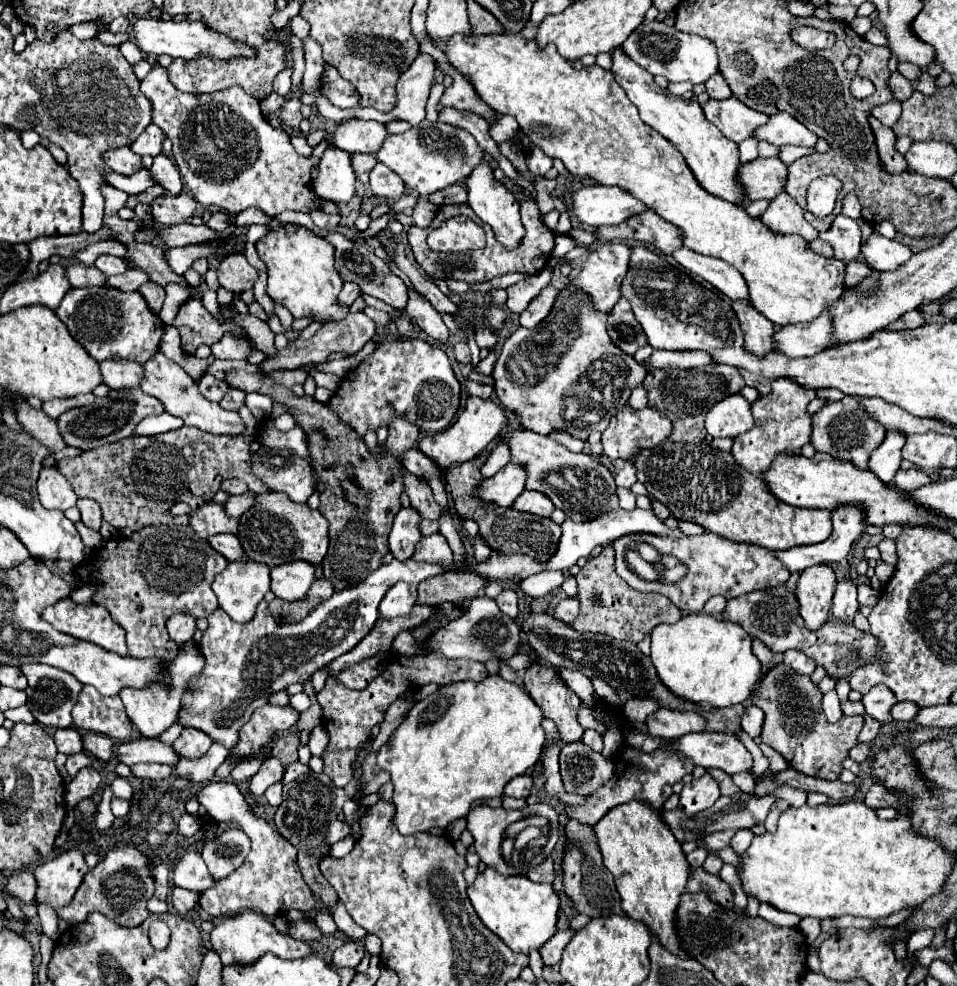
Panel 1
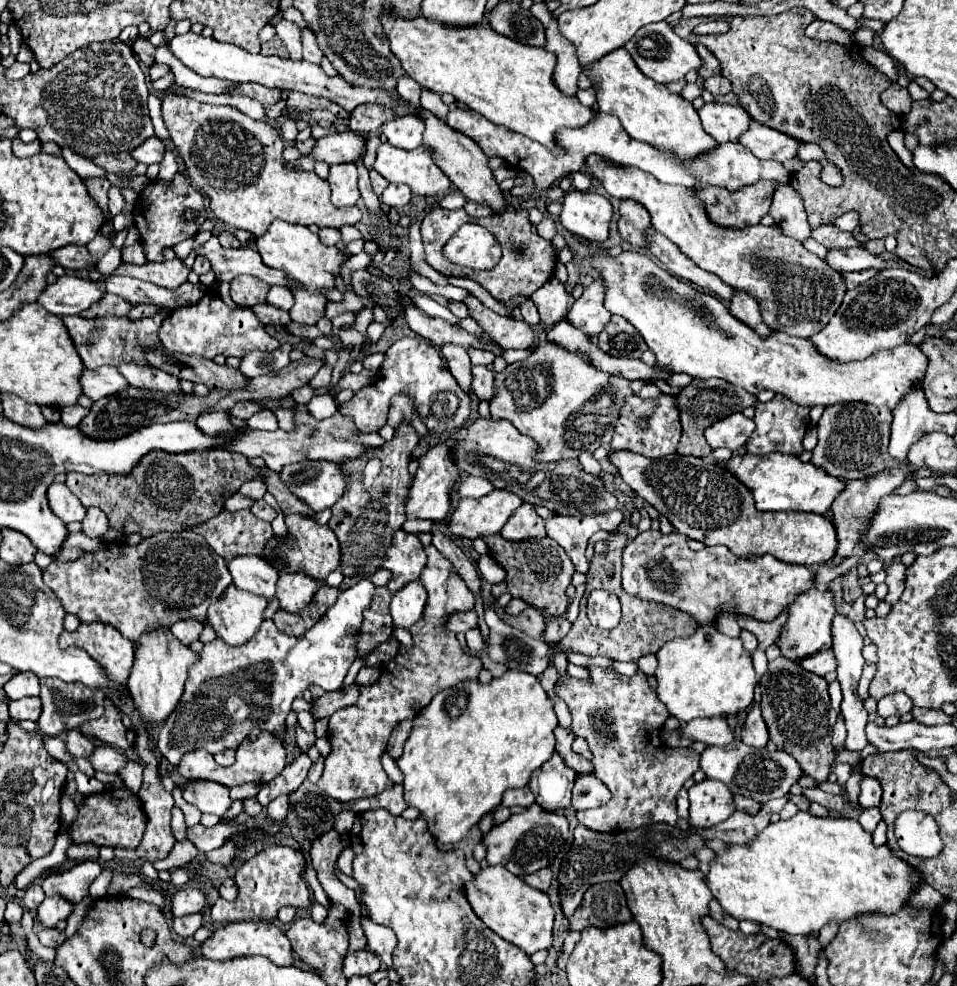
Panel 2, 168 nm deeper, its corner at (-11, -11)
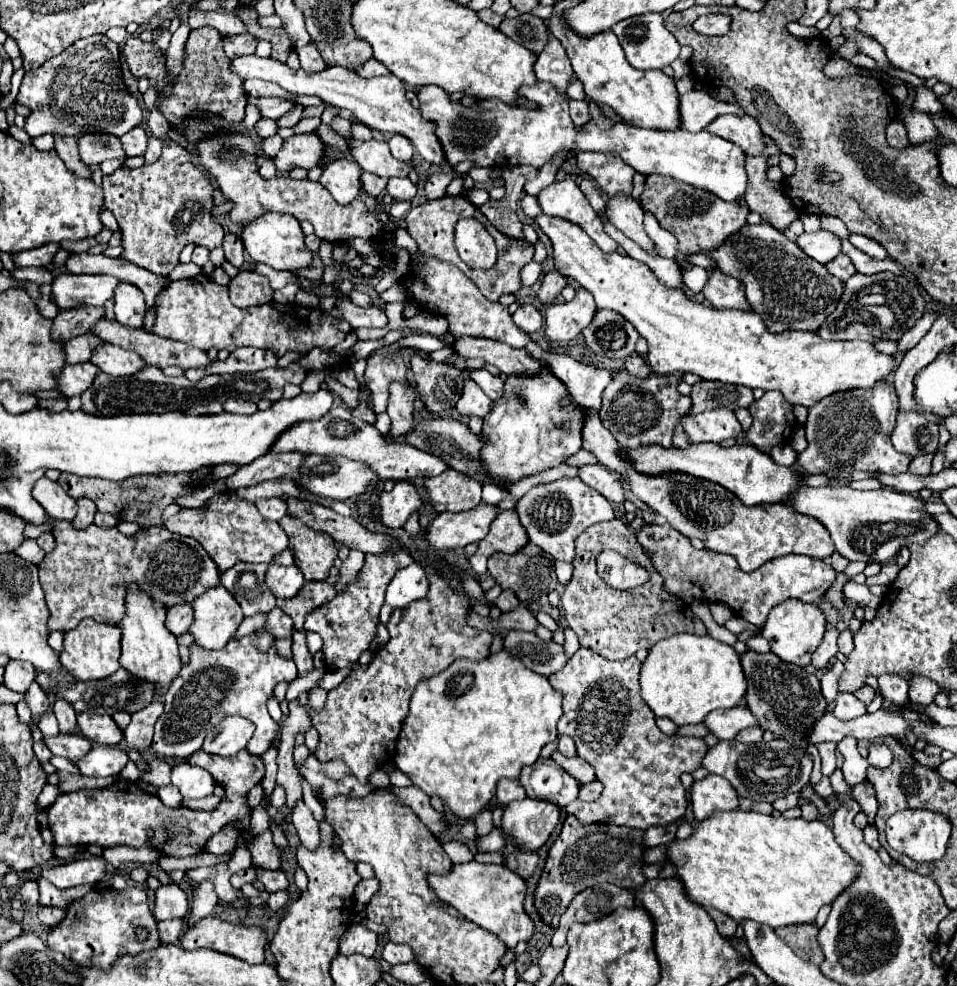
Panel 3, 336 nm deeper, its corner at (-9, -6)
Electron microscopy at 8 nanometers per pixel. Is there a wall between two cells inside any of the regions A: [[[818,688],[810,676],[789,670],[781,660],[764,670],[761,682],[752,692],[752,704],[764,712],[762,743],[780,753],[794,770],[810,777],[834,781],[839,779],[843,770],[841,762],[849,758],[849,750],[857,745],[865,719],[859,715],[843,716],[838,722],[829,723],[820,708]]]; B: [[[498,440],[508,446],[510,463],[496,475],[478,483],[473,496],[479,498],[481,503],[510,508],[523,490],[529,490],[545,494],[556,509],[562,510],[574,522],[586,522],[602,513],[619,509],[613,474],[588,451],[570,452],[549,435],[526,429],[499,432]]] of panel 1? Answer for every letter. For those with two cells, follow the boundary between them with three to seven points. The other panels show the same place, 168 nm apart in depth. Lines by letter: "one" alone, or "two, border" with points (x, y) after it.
A: one
B: two, border (510, 463), (518, 464), (524, 470), (525, 489)

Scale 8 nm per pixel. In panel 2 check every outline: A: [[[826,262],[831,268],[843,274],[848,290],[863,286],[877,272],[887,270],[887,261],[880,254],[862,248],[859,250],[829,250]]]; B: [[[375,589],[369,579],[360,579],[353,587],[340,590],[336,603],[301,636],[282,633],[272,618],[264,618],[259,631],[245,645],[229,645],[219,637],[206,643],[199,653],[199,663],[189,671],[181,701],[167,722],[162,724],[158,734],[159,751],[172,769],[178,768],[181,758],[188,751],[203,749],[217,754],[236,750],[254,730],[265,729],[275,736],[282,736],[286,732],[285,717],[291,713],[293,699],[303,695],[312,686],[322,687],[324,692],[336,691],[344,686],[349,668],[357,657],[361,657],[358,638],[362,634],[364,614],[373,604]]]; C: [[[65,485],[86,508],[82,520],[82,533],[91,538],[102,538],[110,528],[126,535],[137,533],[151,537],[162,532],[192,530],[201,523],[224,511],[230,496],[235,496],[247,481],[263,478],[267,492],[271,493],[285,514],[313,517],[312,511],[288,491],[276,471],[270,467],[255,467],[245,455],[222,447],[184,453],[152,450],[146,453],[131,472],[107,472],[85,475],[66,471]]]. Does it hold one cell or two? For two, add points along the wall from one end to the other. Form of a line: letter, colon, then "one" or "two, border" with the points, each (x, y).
A: two, border (877, 271), (866, 268), (864, 270), (848, 271), (843, 274)
B: one
C: two, border (86, 508), (96, 506), (108, 518), (110, 527)

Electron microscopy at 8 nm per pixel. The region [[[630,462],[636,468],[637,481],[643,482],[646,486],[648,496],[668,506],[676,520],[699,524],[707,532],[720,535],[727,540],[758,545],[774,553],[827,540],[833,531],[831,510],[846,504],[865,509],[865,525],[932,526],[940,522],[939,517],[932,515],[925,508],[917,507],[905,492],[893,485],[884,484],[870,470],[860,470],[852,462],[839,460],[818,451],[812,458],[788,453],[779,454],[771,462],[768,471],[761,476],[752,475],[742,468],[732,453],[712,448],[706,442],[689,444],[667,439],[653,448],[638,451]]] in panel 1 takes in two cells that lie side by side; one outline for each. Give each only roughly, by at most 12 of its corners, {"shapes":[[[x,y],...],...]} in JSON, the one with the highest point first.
{"shapes":[[[708,443],[630,462],[679,521],[774,553],[819,544],[831,511],[780,502]],[[818,451],[761,477],[790,506],[865,509],[865,525],[940,522],[870,470]]]}

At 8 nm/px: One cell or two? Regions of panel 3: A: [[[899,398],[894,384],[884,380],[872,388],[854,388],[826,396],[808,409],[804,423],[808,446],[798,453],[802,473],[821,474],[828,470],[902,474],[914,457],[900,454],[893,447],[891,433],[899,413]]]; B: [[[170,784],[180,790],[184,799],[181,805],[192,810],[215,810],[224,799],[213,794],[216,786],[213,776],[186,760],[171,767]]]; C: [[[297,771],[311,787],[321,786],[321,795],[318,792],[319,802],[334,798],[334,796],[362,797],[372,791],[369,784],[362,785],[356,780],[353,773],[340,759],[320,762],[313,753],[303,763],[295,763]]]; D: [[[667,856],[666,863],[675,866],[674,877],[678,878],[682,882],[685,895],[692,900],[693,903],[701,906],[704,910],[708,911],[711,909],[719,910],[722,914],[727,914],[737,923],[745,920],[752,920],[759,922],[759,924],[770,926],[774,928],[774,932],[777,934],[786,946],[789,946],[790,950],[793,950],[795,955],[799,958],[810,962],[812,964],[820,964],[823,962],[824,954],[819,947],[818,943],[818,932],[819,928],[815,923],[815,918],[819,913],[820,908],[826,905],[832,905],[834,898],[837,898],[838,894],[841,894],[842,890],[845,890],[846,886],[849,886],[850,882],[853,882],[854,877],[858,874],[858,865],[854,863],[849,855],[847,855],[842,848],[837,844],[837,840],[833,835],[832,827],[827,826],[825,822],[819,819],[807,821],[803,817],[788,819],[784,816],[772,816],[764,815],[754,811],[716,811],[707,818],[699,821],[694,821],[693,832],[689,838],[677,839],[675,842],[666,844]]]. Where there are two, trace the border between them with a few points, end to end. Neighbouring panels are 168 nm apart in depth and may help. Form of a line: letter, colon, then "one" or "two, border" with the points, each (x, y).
A: one
B: two, border (212, 794), (198, 798), (183, 798)
C: one
D: two, border (813, 921), (793, 923), (774, 928)

